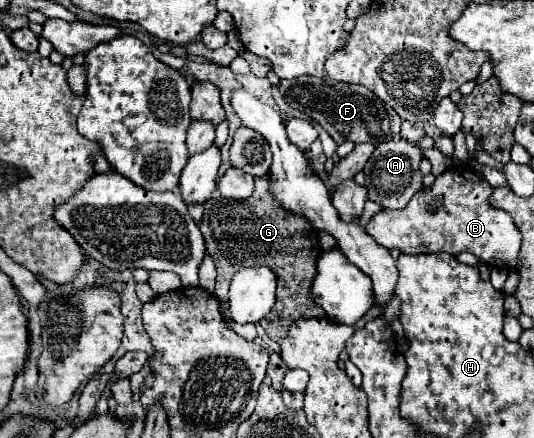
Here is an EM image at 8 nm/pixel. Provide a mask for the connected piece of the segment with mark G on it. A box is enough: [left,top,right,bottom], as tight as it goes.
[199,176,325,342]

